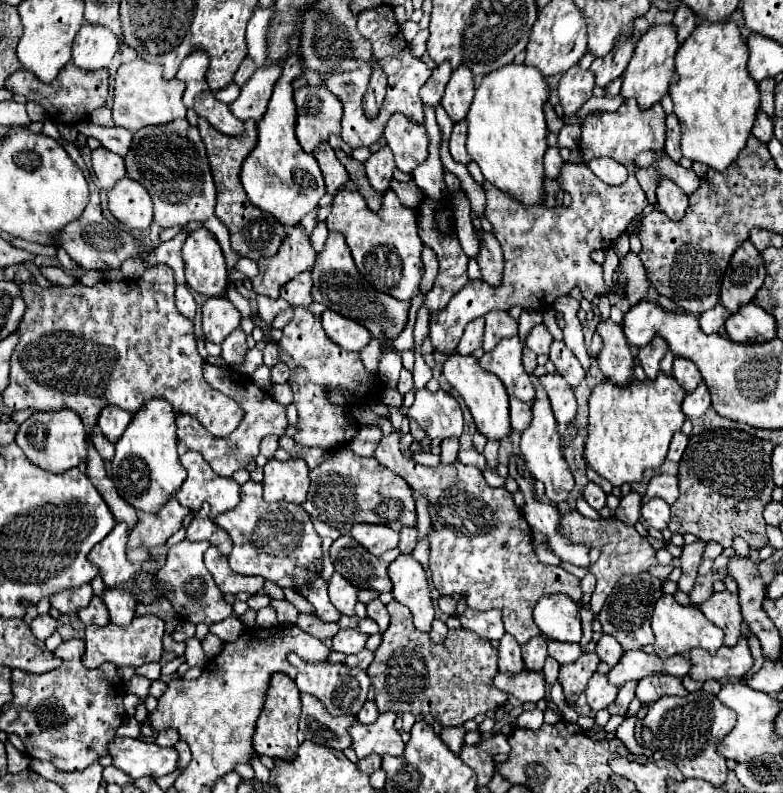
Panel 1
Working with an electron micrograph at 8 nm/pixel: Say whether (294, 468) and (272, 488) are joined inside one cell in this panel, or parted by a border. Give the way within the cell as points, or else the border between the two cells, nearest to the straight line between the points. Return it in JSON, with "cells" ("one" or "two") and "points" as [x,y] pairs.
{"cells":"one","points":[[281,478]]}

